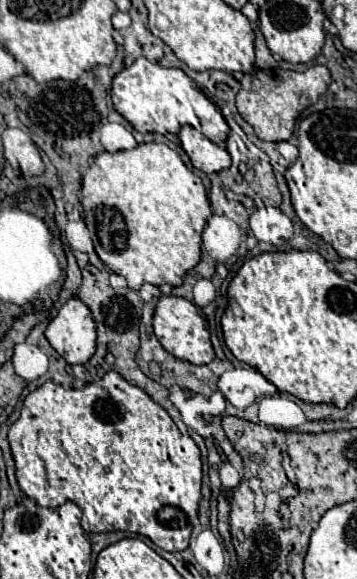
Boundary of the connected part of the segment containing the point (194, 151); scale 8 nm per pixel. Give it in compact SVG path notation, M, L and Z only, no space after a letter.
M184 125L180 131L180 143L192 165L204 173L218 173L230 167L230 155L226 149L212 143L192 125Z

